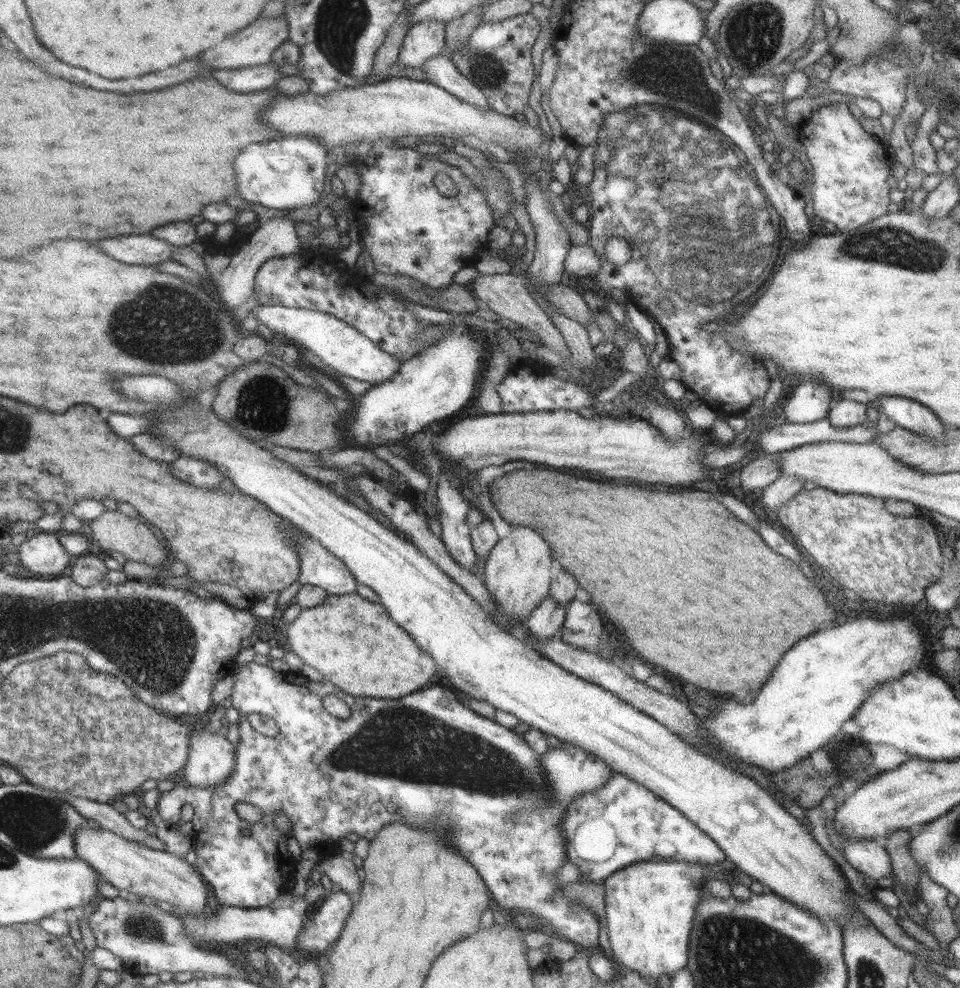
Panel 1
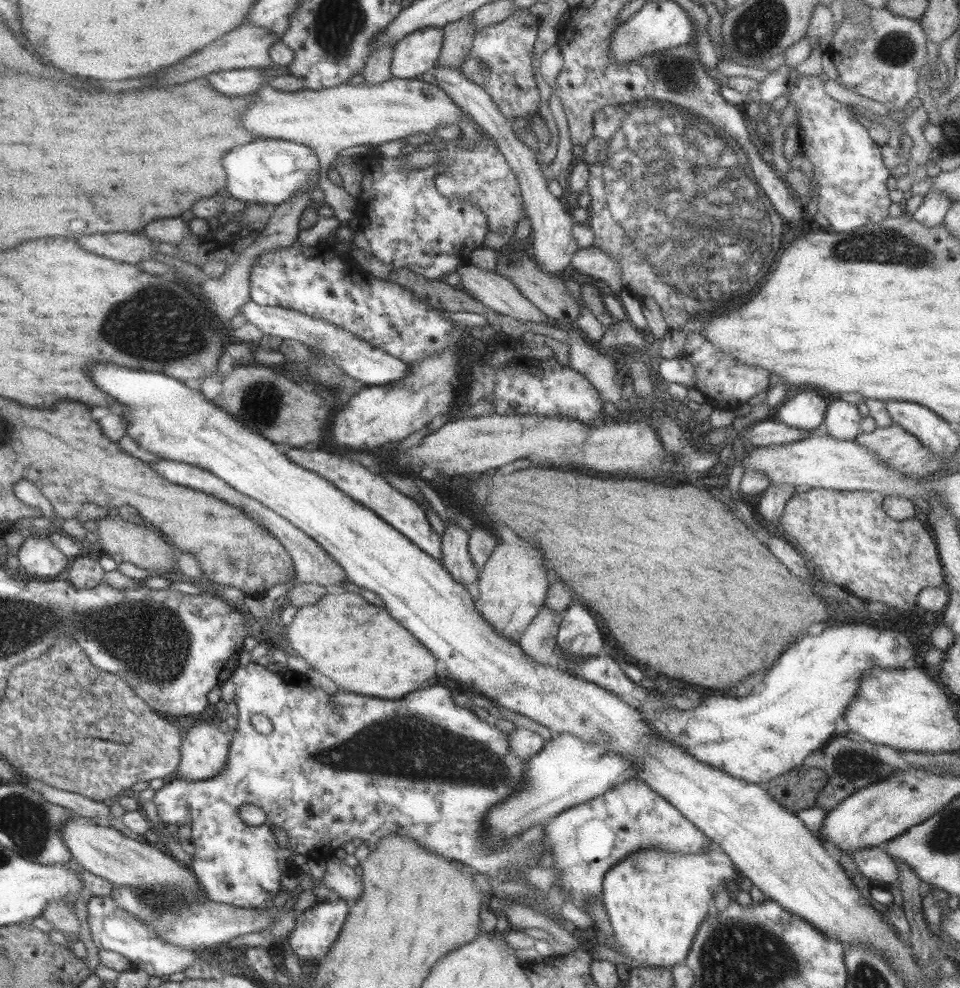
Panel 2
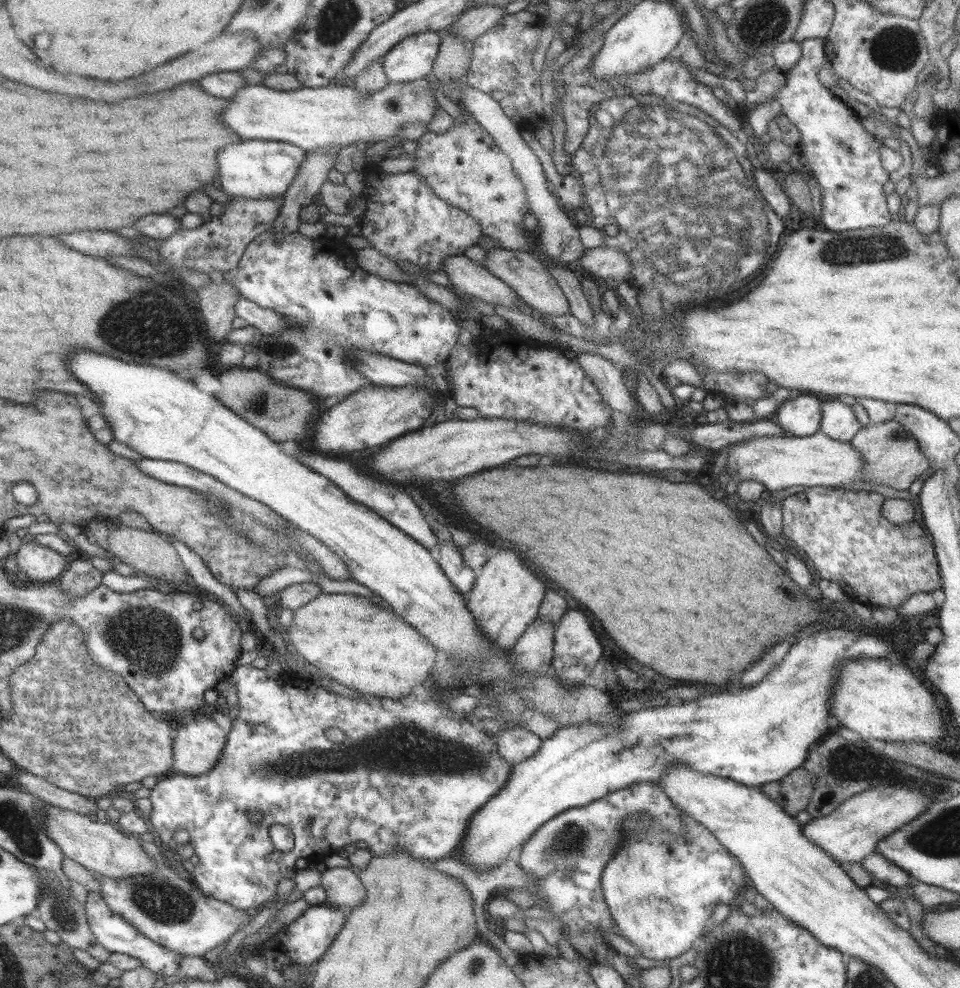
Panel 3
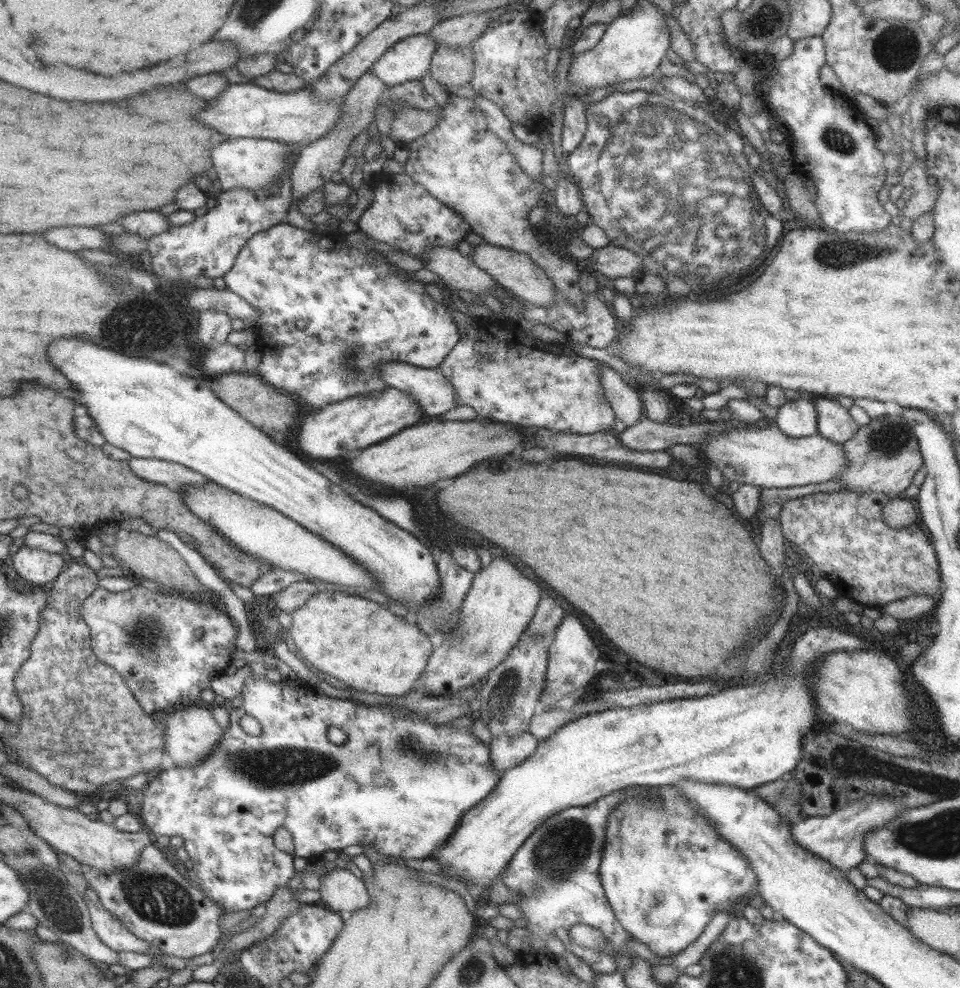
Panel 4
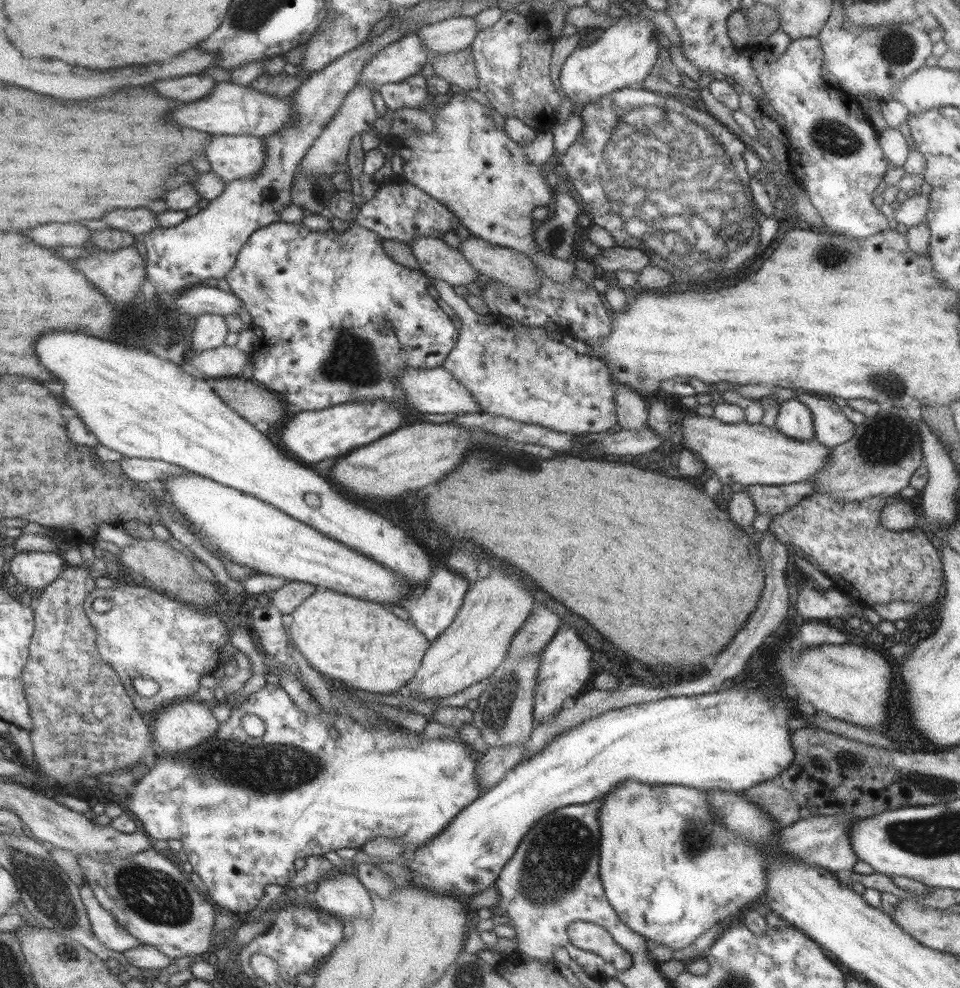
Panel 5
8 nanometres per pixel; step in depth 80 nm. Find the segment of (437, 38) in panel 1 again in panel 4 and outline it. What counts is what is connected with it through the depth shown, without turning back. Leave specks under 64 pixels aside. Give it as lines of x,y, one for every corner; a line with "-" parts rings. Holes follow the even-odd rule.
414,34
395,42
369,68
387,86
420,79
427,72
437,48
426,34

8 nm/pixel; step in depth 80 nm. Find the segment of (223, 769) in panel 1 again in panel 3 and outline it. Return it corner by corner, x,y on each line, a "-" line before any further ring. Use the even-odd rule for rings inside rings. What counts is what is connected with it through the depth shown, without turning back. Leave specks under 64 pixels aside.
193,714
191,718
184,718
183,721
179,718
175,720
177,722
173,724
171,768
186,775
206,773
218,761
222,746
227,741
227,731
216,720
203,714

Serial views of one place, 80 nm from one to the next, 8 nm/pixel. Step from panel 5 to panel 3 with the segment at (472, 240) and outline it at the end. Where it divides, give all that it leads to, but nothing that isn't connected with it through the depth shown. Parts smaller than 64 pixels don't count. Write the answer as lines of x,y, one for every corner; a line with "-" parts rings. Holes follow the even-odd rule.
494,246
485,251
485,256
480,264
495,278
499,278
511,290
514,290
516,295
532,309
534,314
562,315
569,313
566,298
557,286
556,280
546,271
540,259
532,253

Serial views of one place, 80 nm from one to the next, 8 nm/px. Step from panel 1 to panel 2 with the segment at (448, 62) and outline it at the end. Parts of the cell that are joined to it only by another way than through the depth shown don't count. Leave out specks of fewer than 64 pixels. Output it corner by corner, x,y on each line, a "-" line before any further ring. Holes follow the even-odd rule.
435,64
431,74
443,92
463,112
470,115
475,127
490,137
496,144
498,152
505,157
511,172
516,176
524,204
524,214
530,220
533,235
532,257
541,270
556,277
561,275
562,270
569,266
572,257
578,251
577,241
571,234
575,221
570,213
570,206
562,206
560,200
549,192
546,178
542,173
543,165
539,164
535,154
517,138
510,127
510,121
499,112
489,94
465,78
457,68
447,68

